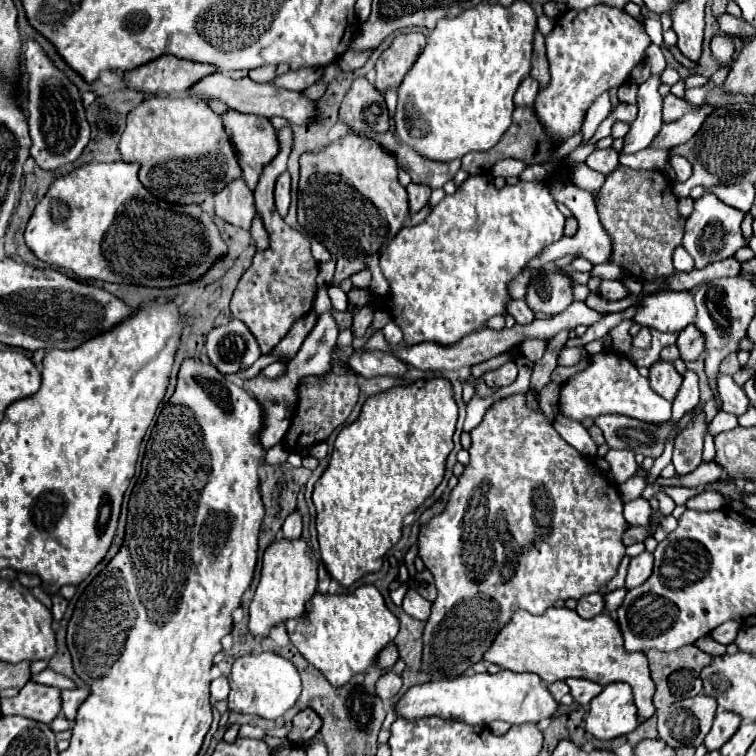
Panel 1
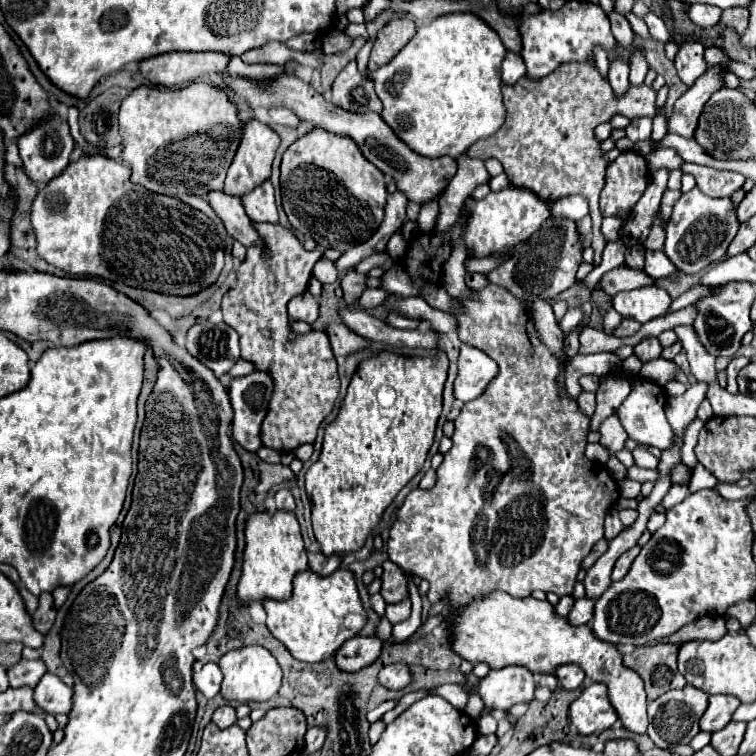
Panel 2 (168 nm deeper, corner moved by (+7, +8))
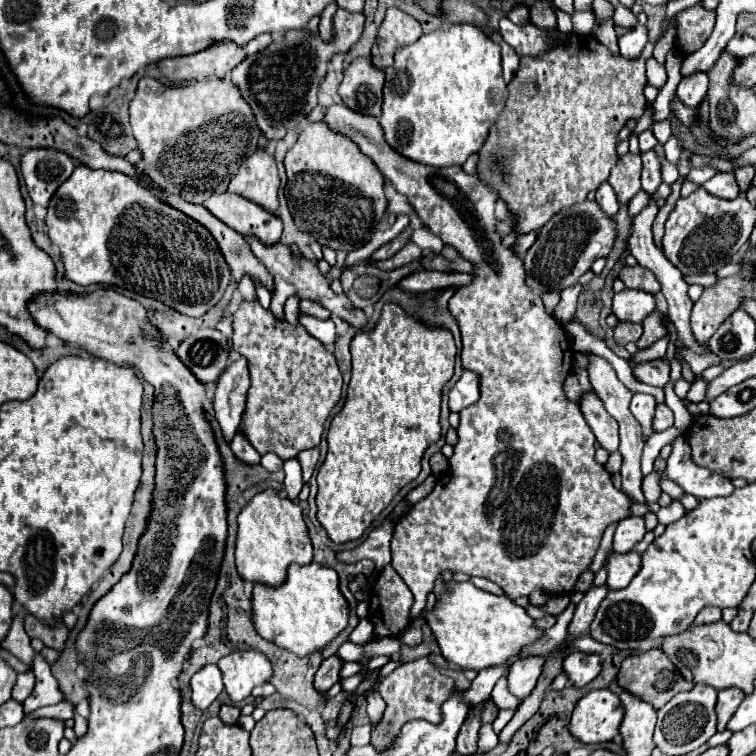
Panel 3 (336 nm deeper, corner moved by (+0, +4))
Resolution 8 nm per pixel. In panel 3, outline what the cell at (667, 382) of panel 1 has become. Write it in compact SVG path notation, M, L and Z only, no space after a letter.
M654 310L648 318L644 318L642 326L644 326L644 334L642 334L642 338L636 342L638 348L648 348L650 344L654 344L654 342L660 340L662 336L666 336L664 316L662 316L658 310Z

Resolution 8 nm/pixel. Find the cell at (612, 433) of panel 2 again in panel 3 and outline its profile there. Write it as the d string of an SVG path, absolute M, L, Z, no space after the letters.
M596 392L582 394L578 406L590 430L594 432L596 440L600 442L600 446L608 452L616 452L618 450L618 422L606 412L604 402L600 402Z

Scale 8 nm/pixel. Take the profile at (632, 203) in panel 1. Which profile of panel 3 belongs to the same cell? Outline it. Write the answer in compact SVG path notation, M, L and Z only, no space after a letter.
M626 154L618 160L618 164L610 172L610 186L618 194L618 202L624 206L632 200L632 196L640 190L640 174L642 174L642 160L638 154Z

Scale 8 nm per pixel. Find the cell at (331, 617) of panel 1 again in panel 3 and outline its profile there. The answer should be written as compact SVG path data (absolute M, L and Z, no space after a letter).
M310 562L306 566L292 564L288 568L284 584L280 584L278 588L254 584L254 588L252 588L252 624L254 624L254 630L262 638L274 642L280 648L294 652L296 656L308 656L316 650L322 650L332 638L336 638L348 626L348 602L344 600L344 596L338 590L336 570L316 564L316 562Z

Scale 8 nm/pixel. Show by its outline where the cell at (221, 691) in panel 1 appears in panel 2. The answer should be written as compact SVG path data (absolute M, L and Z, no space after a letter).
M209 662L201 668L201 672L193 674L193 682L197 686L197 690L205 696L205 698L213 698L219 692L221 686L221 670L215 662Z

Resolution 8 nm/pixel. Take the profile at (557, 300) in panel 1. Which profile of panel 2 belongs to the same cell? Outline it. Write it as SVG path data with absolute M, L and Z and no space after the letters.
M551 216L549 222L545 222L541 230L533 234L511 260L501 264L497 270L489 272L487 276L493 284L507 288L515 298L527 304L535 302L537 298L551 300L575 284L575 272L581 264L581 252L583 246L577 236L577 224L567 218Z

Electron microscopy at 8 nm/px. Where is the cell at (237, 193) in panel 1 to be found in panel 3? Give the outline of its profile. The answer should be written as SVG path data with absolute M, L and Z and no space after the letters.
M246 238L248 240L248 244L250 244L250 248L252 248L252 252L256 254L256 258L268 268L268 272L274 276L274 286L276 286L276 290L274 290L274 296L272 296L270 309L274 312L274 316L276 316L279 320L284 320L285 315L283 311L284 302L286 302L286 298L288 296L300 296L300 298L312 298L312 300L318 300L324 308L328 308L330 312L332 312L332 318L336 318L336 320L344 320L344 322L348 322L348 324L352 324L352 326L356 326L356 328L360 328L360 326L364 326L366 324L366 316L364 316L364 312L360 310L360 308L354 308L352 304L350 304L350 300L348 300L348 296L346 294L334 294L332 292L332 288L330 288L330 282L326 280L326 276L318 270L318 266L314 266L312 262L308 262L304 256L298 260L296 256L294 256L294 252L288 248L288 246L284 246L284 244L274 244L274 246L260 246L260 240L256 240L256 238Z

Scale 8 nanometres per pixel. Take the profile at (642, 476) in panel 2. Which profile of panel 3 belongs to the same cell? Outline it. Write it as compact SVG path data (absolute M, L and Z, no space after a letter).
M664 478L660 480L660 486L662 486L662 492L666 492L668 496L672 496L674 500L680 500L684 496L684 490L680 490L680 486L676 486L676 482Z

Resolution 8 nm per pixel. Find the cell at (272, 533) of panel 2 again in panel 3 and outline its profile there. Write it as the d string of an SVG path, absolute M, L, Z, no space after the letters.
M272 488L256 494L238 514L236 536L236 566L238 574L248 582L262 582L266 586L280 586L286 578L286 568L292 562L312 562L312 542L308 536L302 508L296 500L286 498Z

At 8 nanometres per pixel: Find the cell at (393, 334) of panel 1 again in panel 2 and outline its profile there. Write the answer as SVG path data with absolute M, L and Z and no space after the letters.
M389 314L387 316L387 322L393 326L393 328L417 328L419 326L419 320L409 320L409 318L403 318L399 314Z

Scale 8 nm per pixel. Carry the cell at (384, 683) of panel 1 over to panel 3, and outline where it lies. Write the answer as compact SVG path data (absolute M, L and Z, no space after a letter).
M428 658L404 662L378 684L378 692L386 702L386 710L382 718L376 724L372 724L370 744L376 750L384 750L384 746L392 746L392 742L396 740L396 734L400 734L400 728L410 720L422 718L432 724L440 722L440 706L450 698L454 688L456 688L454 680L446 674L440 674L438 668Z

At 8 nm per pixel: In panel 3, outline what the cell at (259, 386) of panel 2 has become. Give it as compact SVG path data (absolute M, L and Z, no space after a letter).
M238 432L238 434L234 436L234 440L230 442L230 448L232 448L234 456L236 456L240 462L244 462L244 464L248 464L248 466L260 464L260 454L252 448L252 444L250 444L240 432Z

